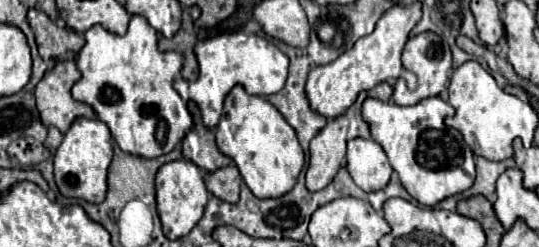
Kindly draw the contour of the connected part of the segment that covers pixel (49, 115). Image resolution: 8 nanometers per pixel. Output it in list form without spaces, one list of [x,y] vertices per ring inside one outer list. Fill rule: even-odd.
[[[67,58],[57,62],[57,66],[35,86],[37,110],[45,128],[57,128],[61,134],[65,134],[75,118],[95,118],[91,106],[81,104],[71,96],[71,88],[79,78],[81,74],[75,60]]]

